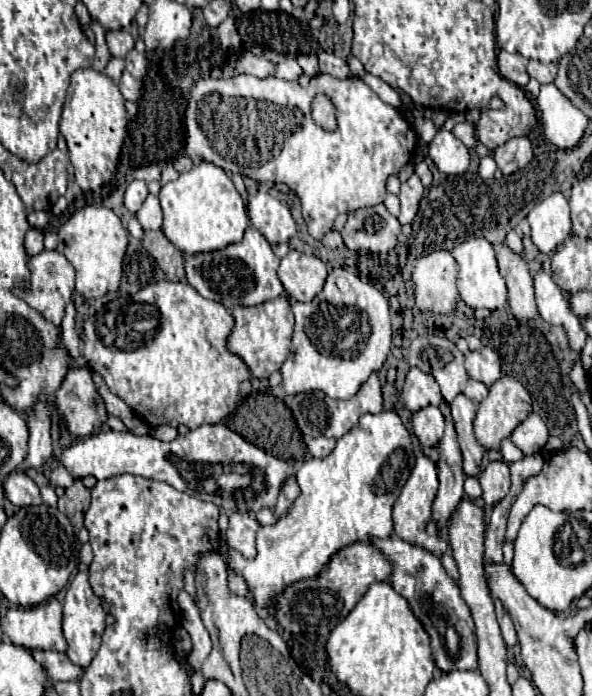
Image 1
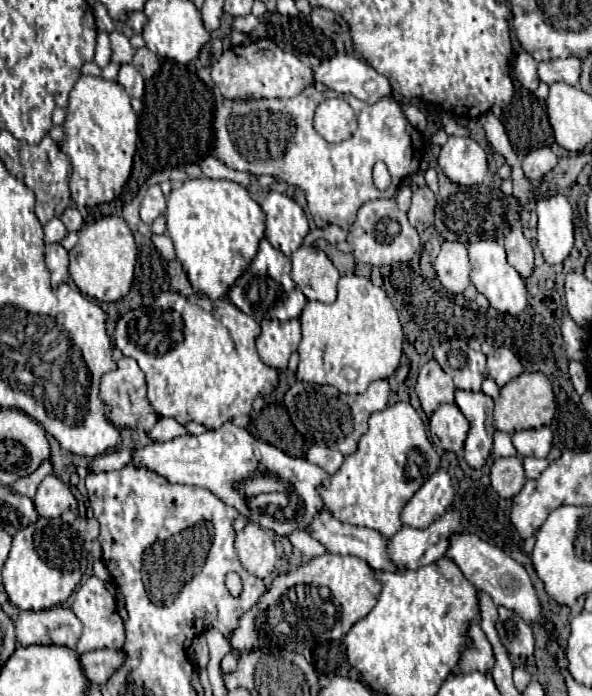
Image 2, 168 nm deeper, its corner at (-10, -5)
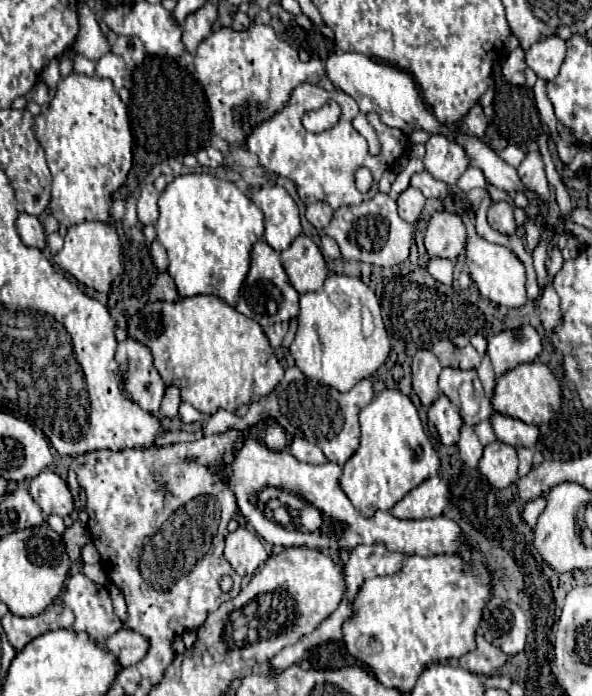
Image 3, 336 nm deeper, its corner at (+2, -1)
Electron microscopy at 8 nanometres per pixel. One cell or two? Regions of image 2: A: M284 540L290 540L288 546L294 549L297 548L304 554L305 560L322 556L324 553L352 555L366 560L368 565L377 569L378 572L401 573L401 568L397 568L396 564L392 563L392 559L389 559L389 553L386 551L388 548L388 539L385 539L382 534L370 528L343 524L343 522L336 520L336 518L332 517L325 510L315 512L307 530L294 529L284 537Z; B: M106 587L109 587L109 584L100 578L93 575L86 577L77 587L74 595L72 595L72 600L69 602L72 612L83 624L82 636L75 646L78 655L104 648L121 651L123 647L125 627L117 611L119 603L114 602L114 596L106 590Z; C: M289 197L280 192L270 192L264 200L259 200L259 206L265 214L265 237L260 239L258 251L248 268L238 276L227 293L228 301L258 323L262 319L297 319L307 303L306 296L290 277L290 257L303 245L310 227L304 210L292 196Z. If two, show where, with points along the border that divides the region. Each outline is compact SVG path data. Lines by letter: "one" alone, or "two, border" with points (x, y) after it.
A: two, border (307, 530), (318, 541), (327, 552)
B: one
C: two, border (265, 236), (274, 247), (289, 258)

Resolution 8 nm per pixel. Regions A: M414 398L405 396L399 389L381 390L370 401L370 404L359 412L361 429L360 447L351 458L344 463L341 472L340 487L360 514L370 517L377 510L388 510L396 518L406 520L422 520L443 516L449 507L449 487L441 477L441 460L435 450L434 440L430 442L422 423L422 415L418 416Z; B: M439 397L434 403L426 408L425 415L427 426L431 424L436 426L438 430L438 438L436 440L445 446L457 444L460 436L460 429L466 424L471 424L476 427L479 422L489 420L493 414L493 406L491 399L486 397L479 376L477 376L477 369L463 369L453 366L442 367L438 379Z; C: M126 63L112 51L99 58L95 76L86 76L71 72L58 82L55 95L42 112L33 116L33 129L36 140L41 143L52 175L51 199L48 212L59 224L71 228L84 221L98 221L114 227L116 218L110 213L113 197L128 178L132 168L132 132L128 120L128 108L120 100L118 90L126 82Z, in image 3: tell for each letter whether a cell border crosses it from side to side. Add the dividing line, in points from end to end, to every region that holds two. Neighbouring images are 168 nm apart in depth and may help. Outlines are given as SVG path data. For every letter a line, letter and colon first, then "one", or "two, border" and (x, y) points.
A: two, border (439, 474), (424, 479), (410, 489), (388, 510)
B: two, border (440, 392), (456, 405), (461, 418), (465, 422)
C: two, border (95, 76), (109, 79), (117, 91)

